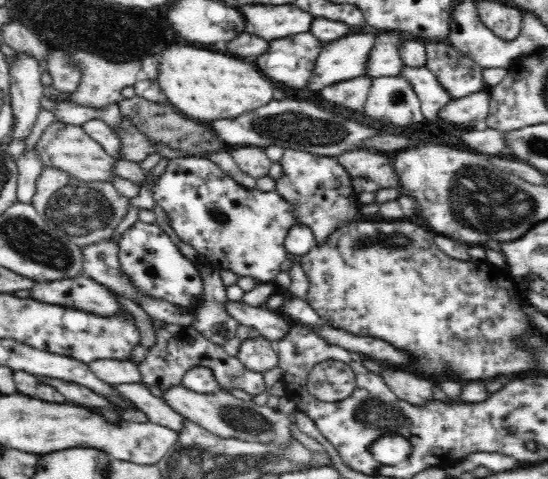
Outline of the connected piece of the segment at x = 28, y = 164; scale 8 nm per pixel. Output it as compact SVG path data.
M36 148L24 151L16 160L19 172L17 180L17 201L30 204L34 193L36 193L37 180L47 167L40 160Z

